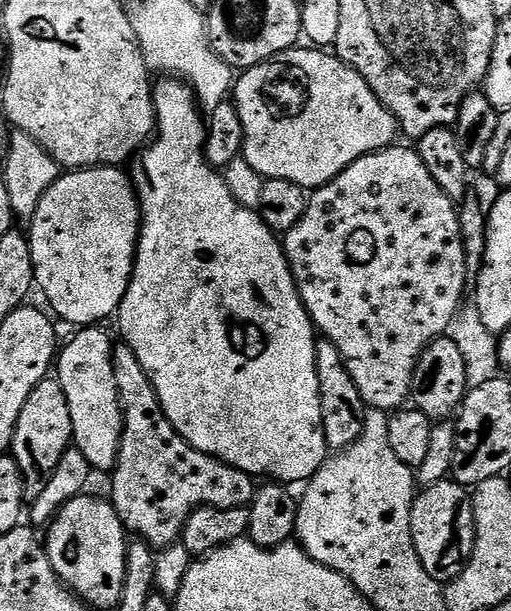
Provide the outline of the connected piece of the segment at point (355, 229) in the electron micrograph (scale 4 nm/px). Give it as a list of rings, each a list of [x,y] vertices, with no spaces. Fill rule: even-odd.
[[[394,144],[381,150],[378,154],[368,154],[355,164],[351,164],[334,182],[326,186],[316,187],[308,195],[309,207],[303,212],[303,220],[295,224],[295,228],[284,231],[283,245],[293,279],[297,285],[299,296],[303,300],[305,310],[309,314],[314,327],[324,341],[335,344],[339,348],[339,356],[343,356],[343,364],[347,364],[347,372],[351,372],[351,380],[355,380],[355,388],[363,396],[366,407],[386,412],[396,412],[406,405],[413,389],[413,373],[421,353],[436,338],[442,337],[451,318],[463,305],[465,289],[465,253],[461,239],[461,219],[458,207],[446,196],[443,188],[435,184],[431,172],[427,172],[427,164],[418,156],[416,149],[409,150],[402,144]]]

